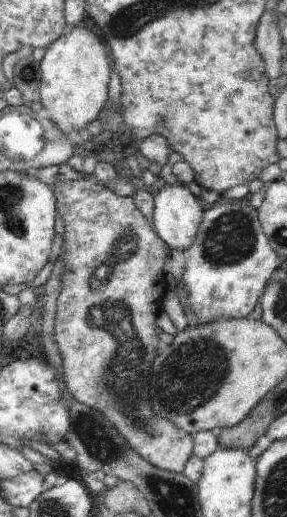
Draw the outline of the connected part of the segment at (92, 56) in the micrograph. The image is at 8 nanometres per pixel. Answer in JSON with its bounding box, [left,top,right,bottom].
[40,19,109,136]

